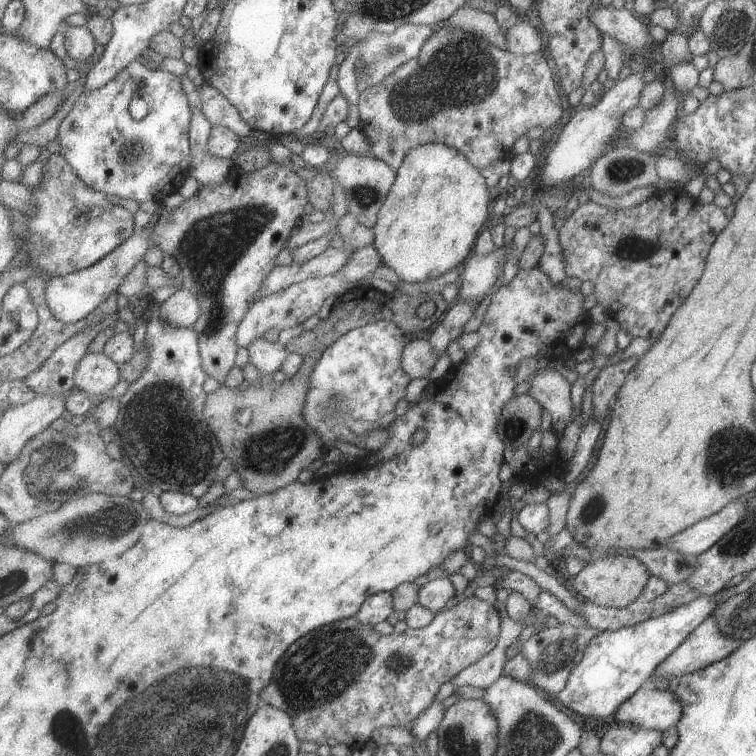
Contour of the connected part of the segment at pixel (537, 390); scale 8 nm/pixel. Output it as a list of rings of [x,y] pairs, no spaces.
[[[539,370],[526,380],[531,384],[528,394],[531,394],[551,415],[553,422],[563,419],[566,422],[571,420],[573,412],[570,400],[571,385],[569,382],[553,370]]]

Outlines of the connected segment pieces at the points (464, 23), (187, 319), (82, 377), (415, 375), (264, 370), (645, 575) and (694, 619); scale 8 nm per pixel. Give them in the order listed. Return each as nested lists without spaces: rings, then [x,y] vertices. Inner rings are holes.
[[[459,8],[454,16],[451,16],[444,24],[461,28],[474,36],[486,39],[495,44],[498,48],[505,50],[507,48],[507,30],[498,24],[497,16],[487,14],[475,8]]]
[[[179,288],[175,293],[158,304],[161,318],[173,328],[193,328],[201,318],[199,298],[187,290]]]
[[[89,351],[77,368],[75,385],[91,395],[100,396],[110,391],[121,380],[121,368],[107,354]]]
[[[413,338],[413,341],[407,344],[406,350],[403,350],[403,370],[410,375],[411,379],[427,379],[427,376],[435,370],[438,357],[439,354],[431,346],[429,339],[417,340]]]
[[[257,338],[251,342],[251,363],[262,375],[273,375],[281,370],[283,362],[291,354],[281,342],[269,342],[267,338]]]
[[[612,553],[605,556],[593,557],[569,581],[572,592],[579,594],[585,601],[603,607],[622,608],[634,602],[643,591],[650,574],[647,568],[625,553]]]
[[[715,594],[701,596],[658,618],[613,632],[599,632],[585,646],[583,658],[571,670],[564,688],[557,693],[557,700],[581,716],[598,719],[611,716],[638,689],[648,686],[655,666],[669,656],[709,614],[713,614],[717,606],[719,602],[715,600]]]

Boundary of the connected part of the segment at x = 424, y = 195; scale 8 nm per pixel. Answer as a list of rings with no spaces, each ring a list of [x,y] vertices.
[[[430,143],[411,149],[401,169],[397,171],[394,189],[384,209],[379,212],[373,228],[376,235],[374,246],[383,265],[407,283],[427,282],[443,276],[453,268],[461,269],[473,254],[479,232],[483,230],[485,222],[489,221],[489,202],[494,195],[495,192],[487,186],[483,174],[456,147]]]

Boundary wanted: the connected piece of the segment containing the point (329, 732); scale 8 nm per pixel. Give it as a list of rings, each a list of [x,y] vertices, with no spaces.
[[[467,594],[463,595],[460,598],[460,602],[457,602],[454,607],[437,613],[435,620],[426,628],[413,629],[408,627],[402,634],[394,633],[391,635],[381,635],[377,630],[373,629],[373,626],[359,622],[356,617],[347,618],[347,620],[341,620],[323,626],[323,628],[305,634],[303,638],[295,642],[295,644],[287,650],[286,654],[278,662],[273,682],[263,690],[260,699],[265,703],[271,704],[271,706],[285,710],[291,718],[294,718],[295,730],[297,730],[297,735],[301,742],[316,743],[321,746],[328,745],[331,748],[337,744],[344,744],[351,750],[359,750],[360,748],[371,745],[371,734],[373,734],[373,730],[376,728],[401,727],[408,731],[413,730],[418,718],[434,705],[435,696],[439,694],[439,690],[441,690],[441,686],[443,686],[445,682],[452,682],[455,676],[461,674],[463,670],[466,670],[474,663],[479,662],[483,656],[488,656],[499,645],[504,619],[504,612],[499,608],[502,610],[502,607],[496,602],[489,604],[489,602],[485,602],[485,600],[479,600],[479,598]]]

